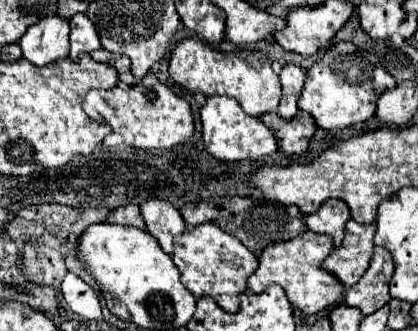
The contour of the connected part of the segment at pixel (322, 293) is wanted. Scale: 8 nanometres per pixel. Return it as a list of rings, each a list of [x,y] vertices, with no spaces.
[[[311,231],[301,233],[301,237],[295,237],[293,241],[273,243],[269,245],[269,249],[261,251],[259,269],[249,277],[247,289],[251,293],[263,293],[269,285],[277,283],[285,289],[291,305],[307,315],[315,315],[319,311],[335,307],[343,297],[345,285],[337,281],[333,273],[321,267],[321,263],[329,257],[331,251],[333,251],[333,241],[325,235],[315,235]]]

